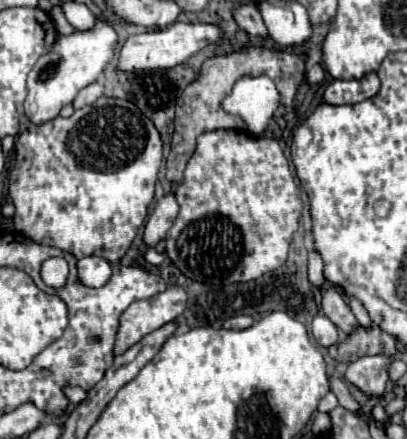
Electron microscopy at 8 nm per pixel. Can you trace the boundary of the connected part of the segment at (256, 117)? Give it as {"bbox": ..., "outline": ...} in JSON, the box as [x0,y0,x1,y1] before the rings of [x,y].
{"bbox":[222,75,280,137],"outline":[[[266,75],[242,77],[232,87],[232,93],[224,99],[222,107],[230,115],[238,115],[246,123],[250,135],[260,137],[280,105],[280,93],[274,81]]]}

